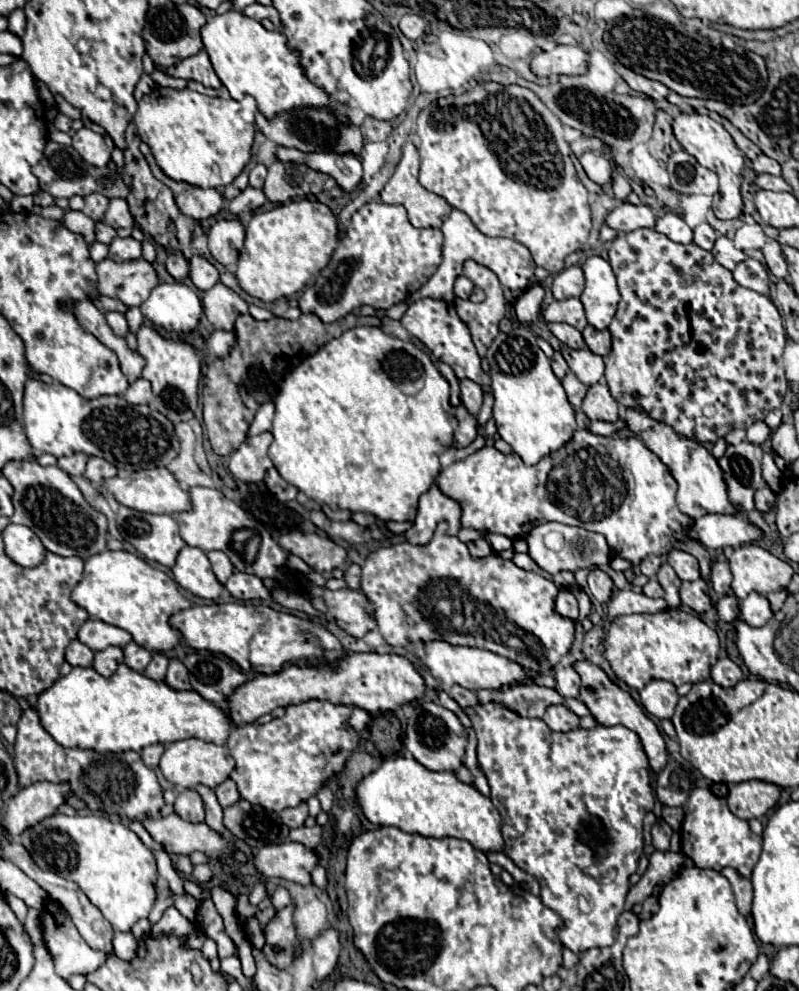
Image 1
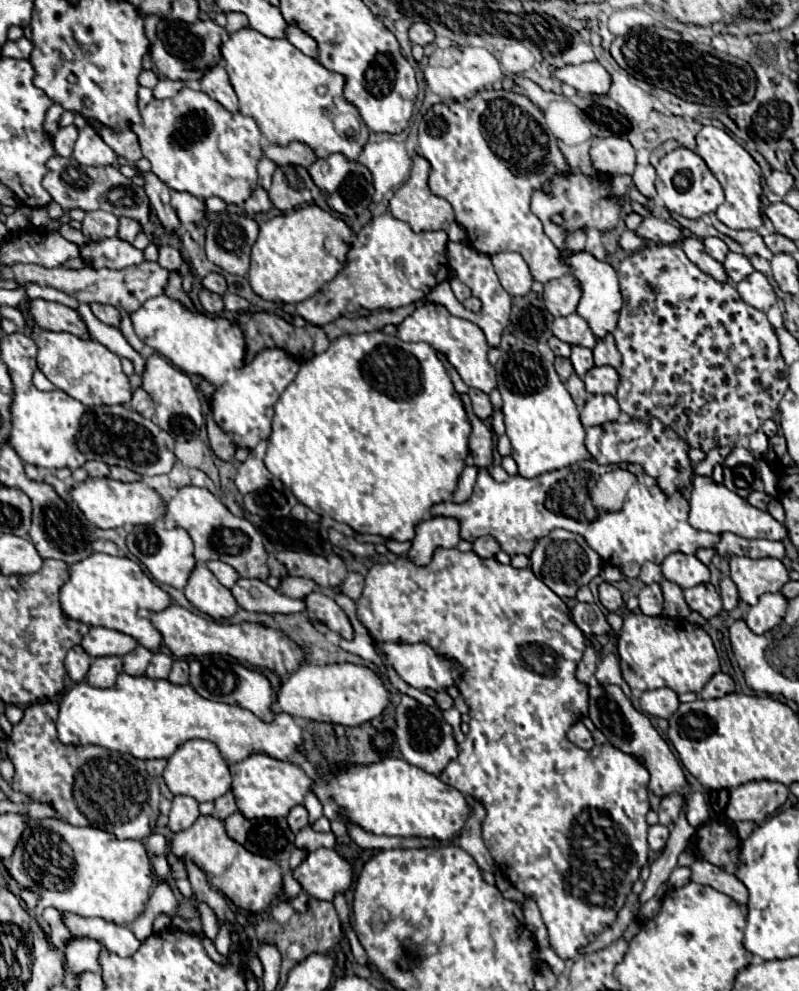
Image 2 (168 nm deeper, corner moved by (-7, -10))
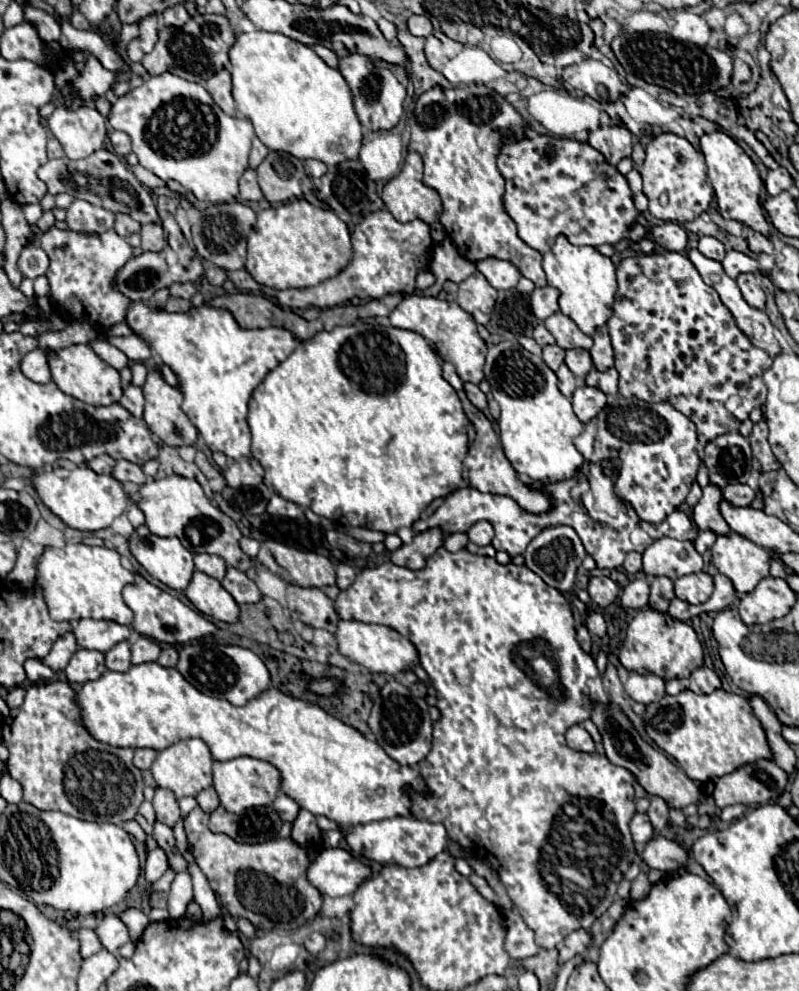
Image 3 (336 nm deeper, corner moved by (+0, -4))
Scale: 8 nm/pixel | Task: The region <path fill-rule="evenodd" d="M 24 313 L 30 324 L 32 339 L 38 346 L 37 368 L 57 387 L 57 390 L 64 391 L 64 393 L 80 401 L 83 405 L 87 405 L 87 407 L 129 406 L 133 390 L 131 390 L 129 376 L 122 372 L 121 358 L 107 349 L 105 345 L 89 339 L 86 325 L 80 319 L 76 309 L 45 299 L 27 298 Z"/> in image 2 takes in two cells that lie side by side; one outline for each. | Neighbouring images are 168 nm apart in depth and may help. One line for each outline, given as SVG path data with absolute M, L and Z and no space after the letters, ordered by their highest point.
M26 299L24 313L41 330L63 332L89 339L84 321L74 308L45 299Z
M29 321L31 336L38 346L37 368L52 382L57 390L64 391L87 407L129 406L133 390L129 376L122 372L121 358L105 345L75 335L41 330Z

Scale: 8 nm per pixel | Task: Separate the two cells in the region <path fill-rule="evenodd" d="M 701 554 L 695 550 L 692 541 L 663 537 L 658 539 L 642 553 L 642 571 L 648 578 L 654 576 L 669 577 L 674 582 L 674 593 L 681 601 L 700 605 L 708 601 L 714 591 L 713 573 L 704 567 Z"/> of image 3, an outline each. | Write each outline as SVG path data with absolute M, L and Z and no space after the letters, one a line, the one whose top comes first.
M672 537L658 539L642 553L642 571L648 578L664 576L673 582L679 577L705 571L703 562L692 541Z
M709 570L679 577L674 582L674 593L681 601L700 605L708 601L714 591L713 573Z

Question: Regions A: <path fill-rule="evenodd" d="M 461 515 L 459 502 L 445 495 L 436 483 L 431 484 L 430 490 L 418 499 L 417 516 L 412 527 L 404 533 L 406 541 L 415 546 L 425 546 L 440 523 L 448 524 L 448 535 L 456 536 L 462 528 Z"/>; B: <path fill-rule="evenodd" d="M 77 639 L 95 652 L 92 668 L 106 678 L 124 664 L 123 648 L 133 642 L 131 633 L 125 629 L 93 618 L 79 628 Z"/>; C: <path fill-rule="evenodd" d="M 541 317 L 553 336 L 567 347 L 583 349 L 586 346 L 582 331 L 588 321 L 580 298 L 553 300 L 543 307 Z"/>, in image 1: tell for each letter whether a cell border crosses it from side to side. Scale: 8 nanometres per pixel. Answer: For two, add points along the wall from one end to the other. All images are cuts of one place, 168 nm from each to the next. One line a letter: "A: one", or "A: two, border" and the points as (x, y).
A: one
B: two, border (122, 648), (111, 645), (95, 652)
C: two, border (546, 322), (566, 322), (581, 331)

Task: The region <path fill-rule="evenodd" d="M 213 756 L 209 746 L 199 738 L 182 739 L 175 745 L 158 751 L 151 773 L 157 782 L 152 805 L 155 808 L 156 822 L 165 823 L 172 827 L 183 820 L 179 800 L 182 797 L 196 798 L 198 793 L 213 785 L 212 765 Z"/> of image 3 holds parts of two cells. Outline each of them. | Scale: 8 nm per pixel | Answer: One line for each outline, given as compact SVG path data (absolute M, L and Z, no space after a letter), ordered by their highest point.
M199 738L182 739L175 745L158 751L150 771L158 787L170 789L178 800L181 800L182 797L196 798L198 793L213 785L213 762L213 756L205 741Z
M156 787L154 790L152 805L155 808L156 822L165 823L173 828L179 820L183 820L179 800L170 789Z

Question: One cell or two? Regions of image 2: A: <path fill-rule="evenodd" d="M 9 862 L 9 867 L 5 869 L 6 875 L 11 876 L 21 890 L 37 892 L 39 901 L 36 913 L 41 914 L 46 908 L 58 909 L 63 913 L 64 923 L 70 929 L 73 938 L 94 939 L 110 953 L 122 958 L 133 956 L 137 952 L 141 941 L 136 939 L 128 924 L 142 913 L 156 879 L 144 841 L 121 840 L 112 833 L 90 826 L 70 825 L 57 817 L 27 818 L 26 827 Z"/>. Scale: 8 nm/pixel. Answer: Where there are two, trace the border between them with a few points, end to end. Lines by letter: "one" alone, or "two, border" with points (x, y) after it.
A: two, border (63, 913), (72, 912), (84, 917), (99, 917), (111, 922), (127, 925)

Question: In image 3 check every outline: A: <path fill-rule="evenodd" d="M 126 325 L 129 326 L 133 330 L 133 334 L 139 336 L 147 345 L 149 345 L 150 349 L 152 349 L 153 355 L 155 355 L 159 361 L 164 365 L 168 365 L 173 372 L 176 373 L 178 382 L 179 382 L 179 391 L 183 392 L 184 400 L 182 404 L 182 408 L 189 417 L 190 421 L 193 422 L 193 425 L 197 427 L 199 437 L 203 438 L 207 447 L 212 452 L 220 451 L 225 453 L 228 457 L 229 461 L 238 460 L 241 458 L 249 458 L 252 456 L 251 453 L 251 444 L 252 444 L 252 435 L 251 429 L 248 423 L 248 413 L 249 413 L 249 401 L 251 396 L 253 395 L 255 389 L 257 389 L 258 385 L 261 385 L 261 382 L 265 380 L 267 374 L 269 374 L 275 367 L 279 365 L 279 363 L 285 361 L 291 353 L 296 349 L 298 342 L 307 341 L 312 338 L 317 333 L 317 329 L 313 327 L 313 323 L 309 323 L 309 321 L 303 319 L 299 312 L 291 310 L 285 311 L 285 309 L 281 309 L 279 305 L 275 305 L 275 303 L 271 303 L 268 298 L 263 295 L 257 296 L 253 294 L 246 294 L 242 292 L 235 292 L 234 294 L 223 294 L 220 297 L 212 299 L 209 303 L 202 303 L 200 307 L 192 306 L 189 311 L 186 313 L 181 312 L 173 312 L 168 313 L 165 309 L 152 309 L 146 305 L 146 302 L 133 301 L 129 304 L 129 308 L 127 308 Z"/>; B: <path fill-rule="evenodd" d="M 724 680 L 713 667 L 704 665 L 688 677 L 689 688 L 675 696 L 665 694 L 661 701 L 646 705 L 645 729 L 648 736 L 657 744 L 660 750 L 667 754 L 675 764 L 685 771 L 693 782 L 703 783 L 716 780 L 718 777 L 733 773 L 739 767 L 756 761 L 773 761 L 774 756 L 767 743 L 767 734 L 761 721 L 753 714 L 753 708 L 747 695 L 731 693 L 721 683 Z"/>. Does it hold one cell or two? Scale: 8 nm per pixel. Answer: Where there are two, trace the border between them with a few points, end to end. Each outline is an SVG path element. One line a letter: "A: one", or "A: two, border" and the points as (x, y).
A: two, border (208, 303), (226, 308), (243, 328), (279, 326), (286, 328), (298, 341)
B: two, border (723, 687), (708, 693), (696, 693), (688, 688)

